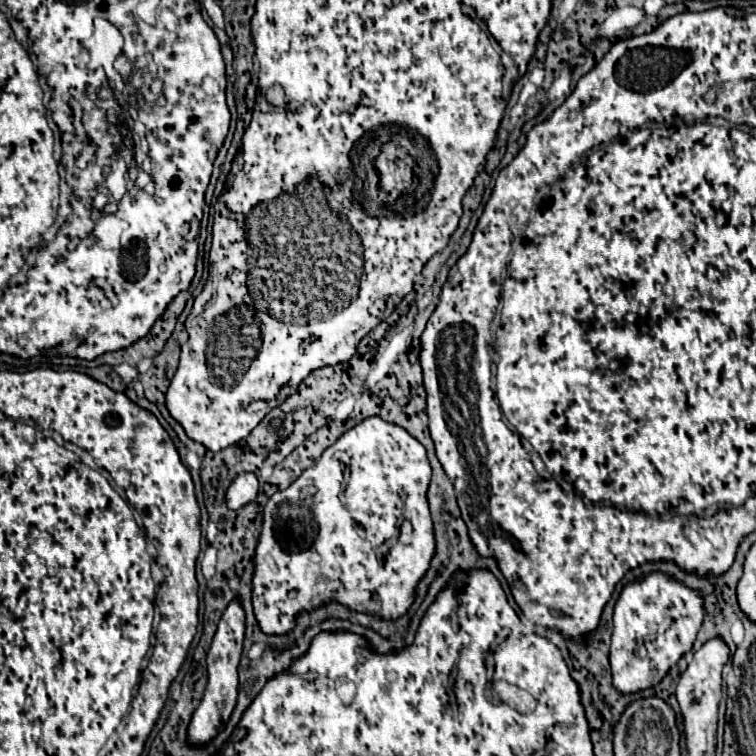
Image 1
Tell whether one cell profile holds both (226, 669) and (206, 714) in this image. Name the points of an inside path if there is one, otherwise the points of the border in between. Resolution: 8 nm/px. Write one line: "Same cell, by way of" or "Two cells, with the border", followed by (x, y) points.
Same cell, by way of (217, 686)

